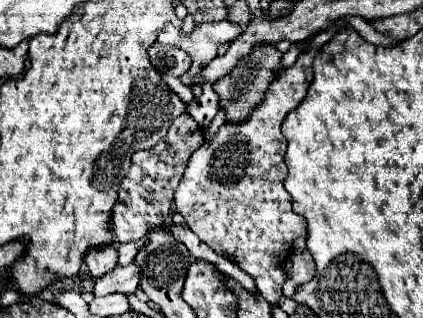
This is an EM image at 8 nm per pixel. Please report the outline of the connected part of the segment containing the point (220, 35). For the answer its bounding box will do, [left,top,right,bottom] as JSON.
[157,21,241,87]

